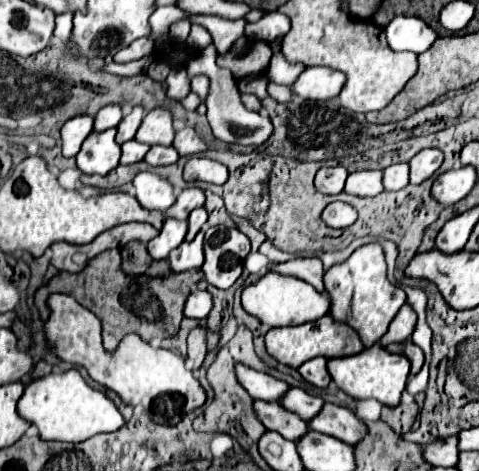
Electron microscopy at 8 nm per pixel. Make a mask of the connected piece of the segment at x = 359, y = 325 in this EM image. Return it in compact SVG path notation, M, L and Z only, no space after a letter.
M378 243L358 247L348 261L330 267L324 273L324 289L330 297L332 319L350 325L360 335L364 347L372 347L380 341L398 309L406 303L406 293L386 279L384 251Z

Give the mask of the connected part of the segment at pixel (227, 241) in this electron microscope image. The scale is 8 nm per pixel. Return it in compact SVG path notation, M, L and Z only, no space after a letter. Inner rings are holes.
M208 227L204 233L206 261L202 265L206 281L218 289L228 289L240 277L248 253L250 239L236 227Z

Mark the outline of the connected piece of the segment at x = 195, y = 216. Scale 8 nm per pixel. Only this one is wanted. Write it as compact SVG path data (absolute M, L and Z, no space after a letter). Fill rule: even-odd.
M204 207L194 209L194 211L190 213L190 217L188 217L188 233L186 233L186 241L192 241L192 239L196 237L196 233L202 229L202 225L206 223L206 219L208 219L208 213L206 213Z

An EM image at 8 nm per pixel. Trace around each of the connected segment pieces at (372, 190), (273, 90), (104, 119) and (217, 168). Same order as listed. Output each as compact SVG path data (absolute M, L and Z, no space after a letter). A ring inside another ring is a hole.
M358 171L348 175L344 191L358 197L374 197L382 193L382 171Z
M270 81L268 83L268 95L274 97L278 103L288 103L288 101L292 101L294 91L290 87L286 87L286 85L278 85L278 83Z
M120 105L102 107L94 117L94 131L106 131L110 127L116 127L120 123L120 119L122 119Z
M192 157L184 165L184 181L208 181L214 185L224 185L228 179L228 169L206 157Z

